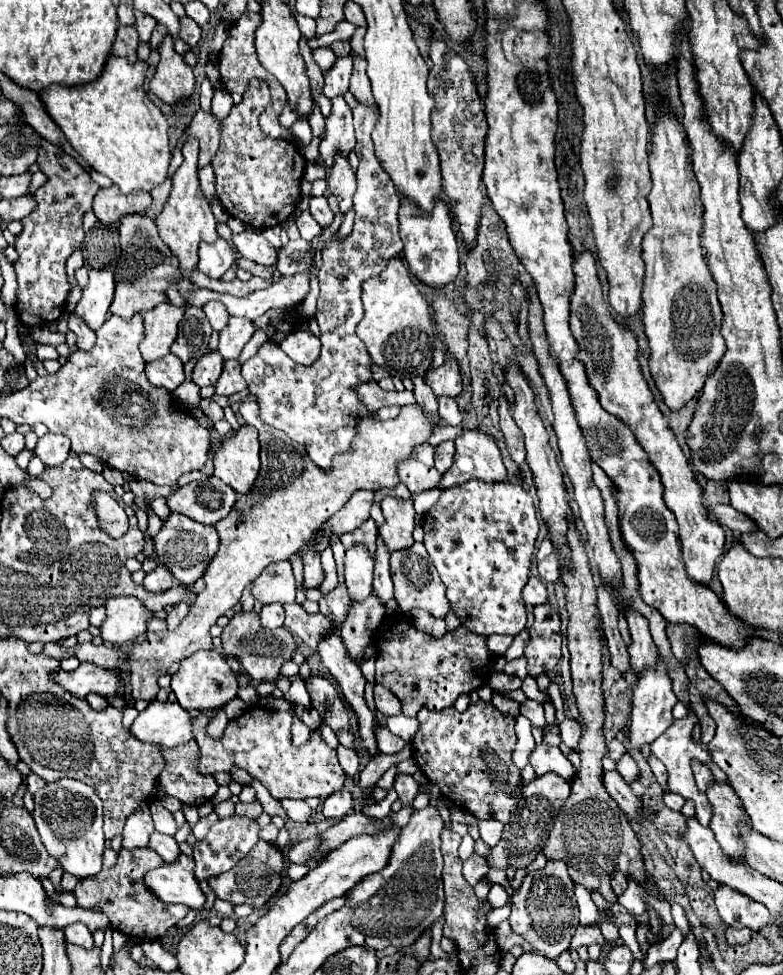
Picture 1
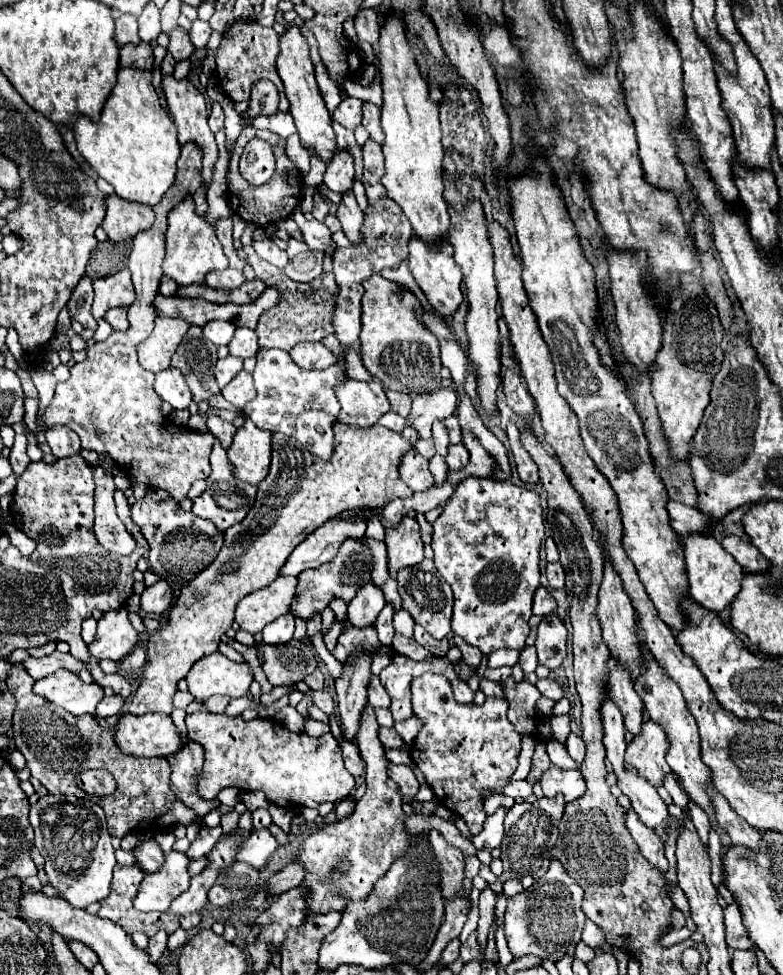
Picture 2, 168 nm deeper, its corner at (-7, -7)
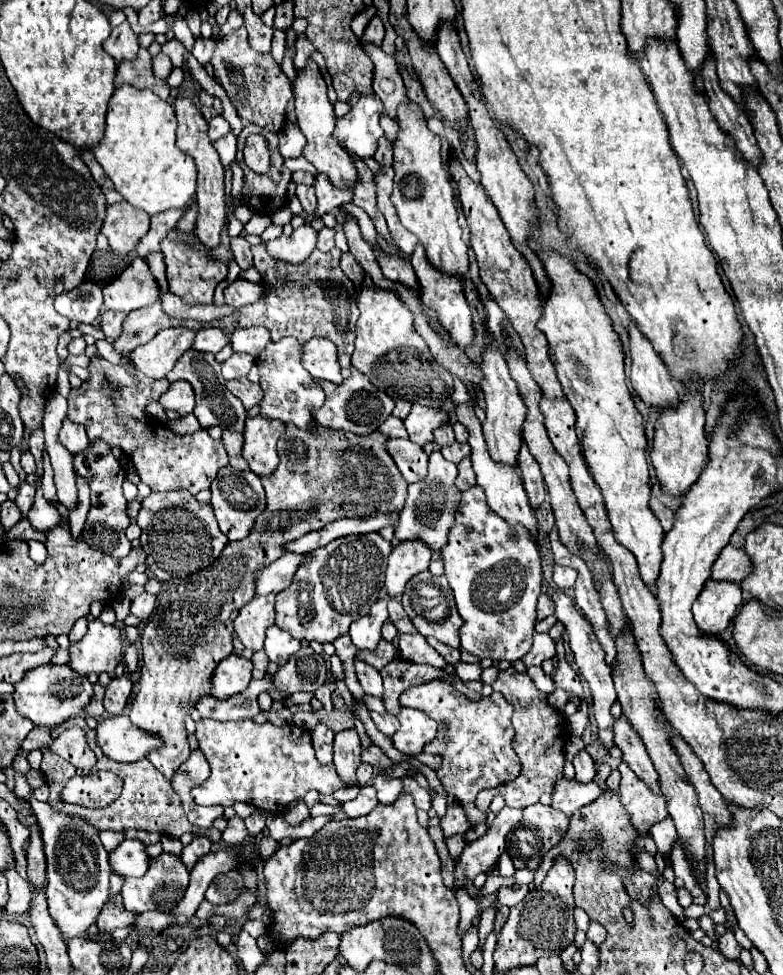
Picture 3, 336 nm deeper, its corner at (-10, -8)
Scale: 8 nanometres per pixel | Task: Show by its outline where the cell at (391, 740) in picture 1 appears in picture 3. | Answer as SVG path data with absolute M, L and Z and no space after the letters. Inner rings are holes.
M371 712L371 718L373 718L373 722L375 722L375 726L385 734L385 736L393 736L397 730L399 730L399 720L395 718L395 716L391 716L391 714L375 714L375 712Z

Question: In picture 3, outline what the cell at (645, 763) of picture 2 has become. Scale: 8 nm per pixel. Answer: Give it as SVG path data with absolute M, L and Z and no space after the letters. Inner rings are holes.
M627 762L619 764L621 772L621 786L619 796L625 810L631 816L631 824L639 834L647 834L655 822L661 822L667 812L667 800L663 794L655 794L635 772L629 768Z

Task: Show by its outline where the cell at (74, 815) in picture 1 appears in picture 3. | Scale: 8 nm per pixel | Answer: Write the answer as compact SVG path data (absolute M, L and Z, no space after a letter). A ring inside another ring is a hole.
M31 800L33 814L39 824L43 850L47 858L47 904L49 914L61 930L63 940L83 936L87 928L97 920L99 910L109 898L111 862L109 852L99 840L99 830L85 818L61 814L47 802Z

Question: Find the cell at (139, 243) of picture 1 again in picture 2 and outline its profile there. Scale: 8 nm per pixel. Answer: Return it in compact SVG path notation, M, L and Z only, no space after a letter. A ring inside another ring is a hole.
M114 307L114 309L108 309L108 313L104 315L104 319L112 325L112 329L116 329L116 331L126 331L126 329L128 329L126 311L128 311L128 307Z

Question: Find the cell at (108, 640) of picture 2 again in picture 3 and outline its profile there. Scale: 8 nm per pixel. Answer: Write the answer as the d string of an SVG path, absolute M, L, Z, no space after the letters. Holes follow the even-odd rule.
M89 620L89 632L79 644L71 648L69 666L83 674L101 674L107 672L115 676L115 666L123 660L125 638L115 624L103 624L101 620Z

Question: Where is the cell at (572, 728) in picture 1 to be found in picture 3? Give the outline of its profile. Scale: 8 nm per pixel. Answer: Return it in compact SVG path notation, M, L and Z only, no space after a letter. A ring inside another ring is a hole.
M581 750L581 752L577 752L575 754L575 758L573 758L573 766L575 766L575 778L577 780L581 780L581 782L589 782L589 780L593 780L593 776L595 776L595 762L593 762L593 758L589 756L589 752L587 750Z

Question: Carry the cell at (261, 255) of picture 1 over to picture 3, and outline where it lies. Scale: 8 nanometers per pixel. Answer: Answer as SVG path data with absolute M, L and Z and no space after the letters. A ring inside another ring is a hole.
M303 224L297 230L293 230L293 236L281 236L277 240L267 242L267 252L275 260L283 260L287 264L301 264L309 258L309 254L315 250L315 238L317 232Z

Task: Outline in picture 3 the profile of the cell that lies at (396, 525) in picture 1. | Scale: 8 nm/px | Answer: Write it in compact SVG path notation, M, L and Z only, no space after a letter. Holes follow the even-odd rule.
M405 540L397 544L389 554L389 564L385 570L385 588L389 596L403 594L405 584L415 574L429 568L431 550L419 540Z

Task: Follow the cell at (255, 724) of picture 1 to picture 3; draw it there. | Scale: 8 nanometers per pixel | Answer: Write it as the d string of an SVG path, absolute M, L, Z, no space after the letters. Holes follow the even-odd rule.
M203 718L197 722L195 736L199 740L199 750L205 754L209 766L211 766L211 776L197 788L191 790L191 798L199 806L233 806L235 802L245 802L253 804L265 812L281 812L287 808L293 800L303 798L309 790L317 790L321 796L329 794L333 796L341 788L349 788L337 774L333 764L321 764L315 758L315 750L311 744L311 736L305 728L299 728L295 724L255 724L253 720L231 720L231 722L217 722Z

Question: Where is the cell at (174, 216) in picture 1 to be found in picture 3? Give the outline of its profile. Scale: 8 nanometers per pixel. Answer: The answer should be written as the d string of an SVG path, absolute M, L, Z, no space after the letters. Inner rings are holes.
M171 230L161 240L161 252L167 266L169 290L187 304L209 304L213 302L213 290L219 282L227 280L227 264L213 258L213 250L203 246L193 232Z

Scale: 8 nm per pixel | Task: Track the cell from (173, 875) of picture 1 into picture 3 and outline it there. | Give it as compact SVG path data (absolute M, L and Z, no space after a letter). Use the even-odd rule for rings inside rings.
M163 852L159 858L151 860L151 866L141 878L125 878L123 884L123 904L127 910L147 912L147 910L171 910L187 892L189 886L189 870L183 866L181 858L175 854Z

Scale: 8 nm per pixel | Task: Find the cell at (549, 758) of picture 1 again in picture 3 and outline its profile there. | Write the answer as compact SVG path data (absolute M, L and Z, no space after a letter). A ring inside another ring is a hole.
M561 778L559 782L555 782L553 786L553 794L551 794L551 806L565 812L567 816L571 816L575 810L579 810L581 806L591 804L597 796L601 794L601 788L595 780L591 782L579 782L579 780L569 780L569 778Z

